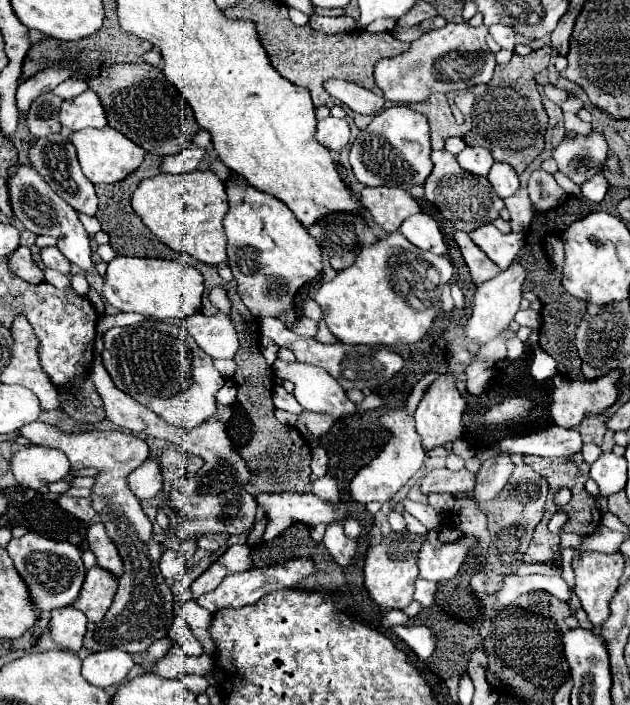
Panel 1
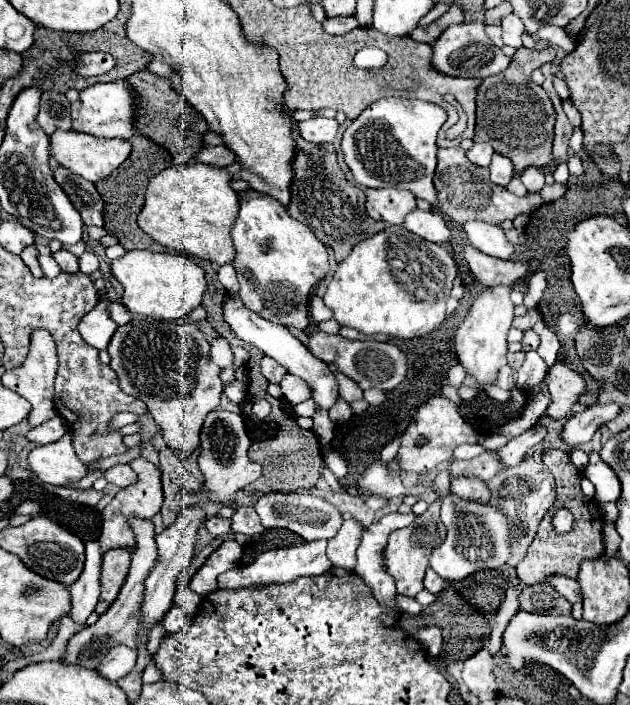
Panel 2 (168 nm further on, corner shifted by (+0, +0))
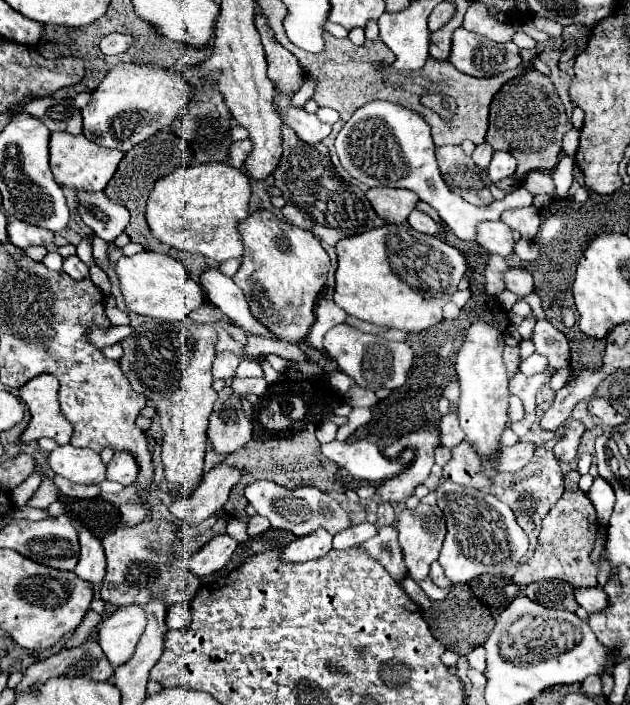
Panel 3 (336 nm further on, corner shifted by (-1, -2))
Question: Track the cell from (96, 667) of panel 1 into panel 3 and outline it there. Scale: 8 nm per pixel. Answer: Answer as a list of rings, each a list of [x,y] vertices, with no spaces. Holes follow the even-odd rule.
[[[117,606],[111,610],[107,620],[99,630],[99,646],[113,666],[121,666],[127,662],[137,646],[139,636],[147,626],[147,616],[143,606]]]

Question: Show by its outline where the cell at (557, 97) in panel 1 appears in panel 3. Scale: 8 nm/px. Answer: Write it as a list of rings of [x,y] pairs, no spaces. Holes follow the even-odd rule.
[[[569,130],[565,136],[563,136],[563,152],[567,156],[575,156],[575,150],[577,150],[577,144],[579,144],[579,130]]]

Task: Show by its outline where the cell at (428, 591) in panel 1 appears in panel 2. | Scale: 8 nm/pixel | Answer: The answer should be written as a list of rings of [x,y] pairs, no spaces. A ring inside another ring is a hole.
[[[426,570],[426,576],[424,576],[424,588],[428,590],[428,592],[432,592],[432,594],[438,594],[442,588],[444,588],[444,580],[434,572],[434,570]]]

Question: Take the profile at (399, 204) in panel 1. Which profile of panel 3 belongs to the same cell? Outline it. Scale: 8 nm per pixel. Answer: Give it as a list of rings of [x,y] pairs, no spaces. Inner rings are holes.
[[[371,188],[365,196],[369,198],[377,216],[393,224],[405,222],[419,200],[415,192],[403,188]]]

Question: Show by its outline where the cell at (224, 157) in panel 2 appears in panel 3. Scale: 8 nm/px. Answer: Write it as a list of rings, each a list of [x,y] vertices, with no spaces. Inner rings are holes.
[[[249,138],[233,142],[231,144],[231,154],[229,154],[229,164],[235,166],[235,168],[241,168],[245,158],[251,154],[251,150],[253,150],[253,142]]]

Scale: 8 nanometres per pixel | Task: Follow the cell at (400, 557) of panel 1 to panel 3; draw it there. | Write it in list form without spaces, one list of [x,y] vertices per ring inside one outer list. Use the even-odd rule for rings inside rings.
[[[419,504],[413,510],[401,510],[397,516],[397,530],[399,530],[399,542],[405,554],[405,564],[409,570],[409,576],[413,580],[423,580],[429,574],[429,564],[439,558],[439,550],[445,538],[445,518],[439,506],[427,506]]]

